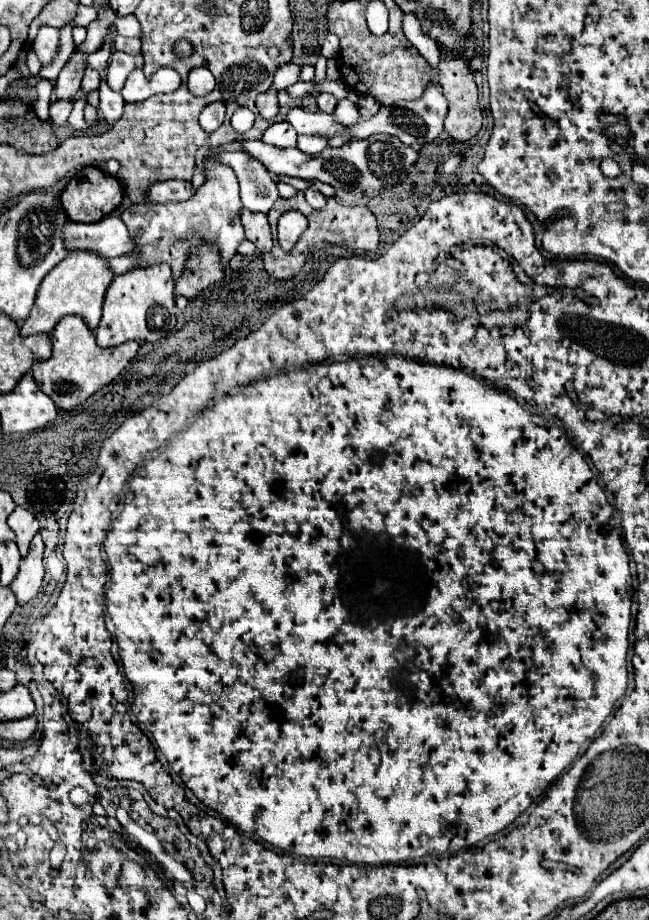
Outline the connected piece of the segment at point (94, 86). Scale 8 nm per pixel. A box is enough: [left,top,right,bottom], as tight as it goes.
[82,70,100,94]

